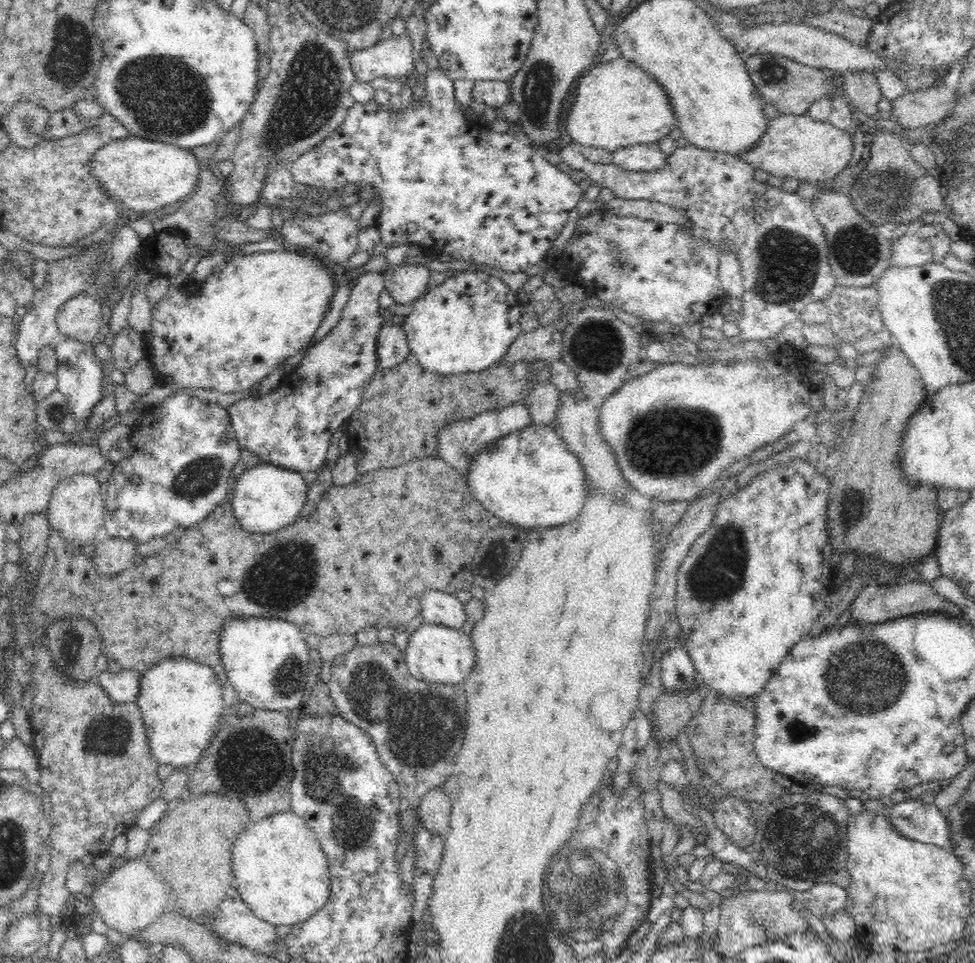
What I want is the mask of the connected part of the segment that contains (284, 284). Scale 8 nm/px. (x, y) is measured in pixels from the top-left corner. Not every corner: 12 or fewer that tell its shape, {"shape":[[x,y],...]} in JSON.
{"shape":[[234,256],[152,307],[157,384],[232,394],[297,359],[337,289]]}

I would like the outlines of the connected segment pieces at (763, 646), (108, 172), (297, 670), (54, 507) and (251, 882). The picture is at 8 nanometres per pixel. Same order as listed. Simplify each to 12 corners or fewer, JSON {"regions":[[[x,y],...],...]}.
{"regions":[[[830,472],[721,500],[677,573],[699,680],[756,698],[832,592]],[[129,135],[89,171],[142,214],[186,200],[201,167],[192,149]],[[223,622],[221,662],[240,702],[295,715],[310,660],[296,624]],[[71,476],[50,497],[49,525],[96,544],[106,500],[94,476]],[[291,809],[250,822],[234,885],[256,917],[306,922],[329,862]]]}

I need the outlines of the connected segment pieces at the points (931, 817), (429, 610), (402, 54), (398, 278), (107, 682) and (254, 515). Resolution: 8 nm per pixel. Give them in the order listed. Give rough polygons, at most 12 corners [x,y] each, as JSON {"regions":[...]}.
{"regions":[[[906,800],[886,812],[902,836],[951,848],[934,803]],[[428,590],[424,622],[460,629],[467,621],[455,595]],[[408,32],[354,51],[357,82],[413,76]],[[425,265],[387,269],[385,288],[405,306],[423,297],[430,284]],[[142,672],[98,673],[97,683],[118,704],[136,702]],[[263,462],[237,479],[238,525],[268,534],[295,523],[310,490]]]}

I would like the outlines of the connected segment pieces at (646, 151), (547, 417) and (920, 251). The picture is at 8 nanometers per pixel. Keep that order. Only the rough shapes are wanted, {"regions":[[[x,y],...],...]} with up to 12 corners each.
{"regions":[[[657,143],[612,151],[612,163],[628,171],[664,168]],[[534,383],[521,400],[533,424],[554,422],[561,394],[555,384]],[[904,233],[892,244],[890,264],[932,262],[934,247],[919,234]]]}

